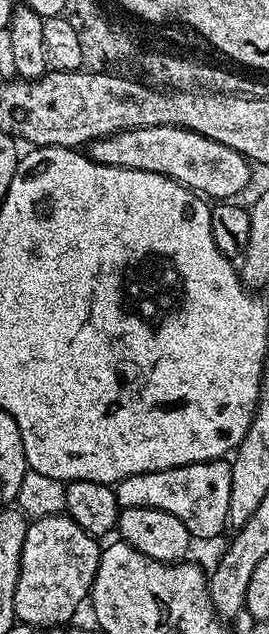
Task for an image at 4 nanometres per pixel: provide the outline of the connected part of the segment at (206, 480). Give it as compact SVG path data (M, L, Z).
M221 458L150 474L134 474L115 485L115 490L121 508L150 506L154 510L166 510L166 514L174 514L174 518L182 521L182 526L186 526L188 533L197 541L212 540L223 528L229 527L231 477L231 463Z

